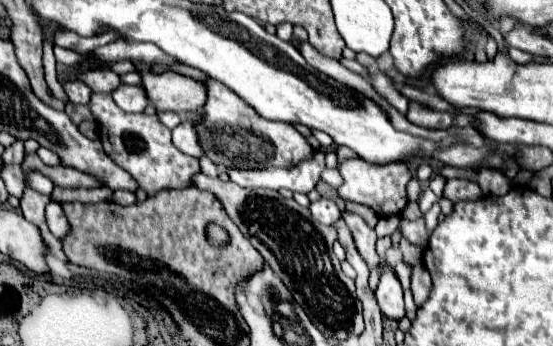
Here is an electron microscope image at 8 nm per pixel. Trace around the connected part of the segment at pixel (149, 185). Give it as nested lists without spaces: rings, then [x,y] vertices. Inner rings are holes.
[[[93,93],[89,107],[99,123],[99,139],[105,153],[125,171],[129,171],[147,197],[163,189],[187,189],[193,187],[193,177],[201,173],[199,161],[195,157],[183,155],[171,141],[171,129],[167,129],[157,115],[145,113],[123,113],[111,95]]]

